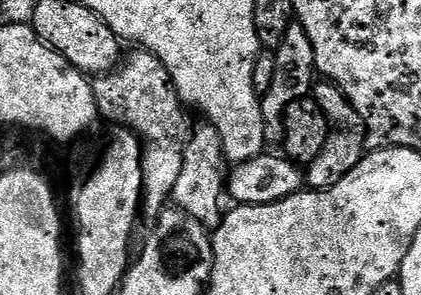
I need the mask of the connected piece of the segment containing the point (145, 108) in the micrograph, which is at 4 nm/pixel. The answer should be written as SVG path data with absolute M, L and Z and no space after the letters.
M136 51L123 58L107 73L92 81L96 112L101 118L113 121L136 134L142 146L142 213L155 219L169 208L174 183L182 175L182 155L188 142L184 129L185 106L170 79L170 71L152 53Z

